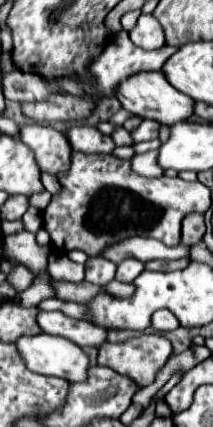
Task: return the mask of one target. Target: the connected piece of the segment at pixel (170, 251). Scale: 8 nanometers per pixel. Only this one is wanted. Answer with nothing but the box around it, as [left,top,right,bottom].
[102,238,190,264]

